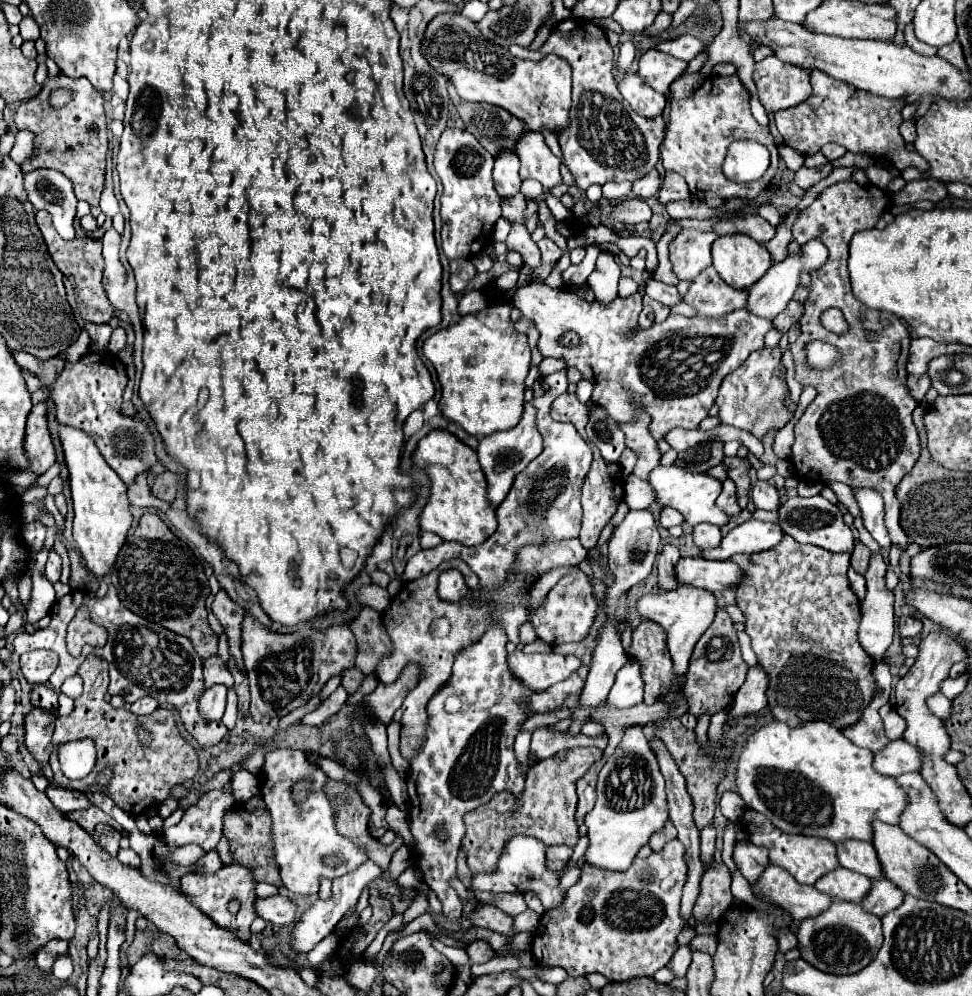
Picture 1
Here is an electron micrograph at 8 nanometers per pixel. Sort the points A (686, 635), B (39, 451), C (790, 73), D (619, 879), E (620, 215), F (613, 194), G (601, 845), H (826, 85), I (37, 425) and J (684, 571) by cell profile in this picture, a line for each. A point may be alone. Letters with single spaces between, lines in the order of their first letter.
A
B I
C
D
E
F
G
H
J

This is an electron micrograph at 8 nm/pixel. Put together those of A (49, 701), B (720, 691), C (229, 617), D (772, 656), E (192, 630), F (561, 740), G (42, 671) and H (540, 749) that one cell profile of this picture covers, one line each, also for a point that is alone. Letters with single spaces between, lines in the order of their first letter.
A
B
C
D
E
F H
G

